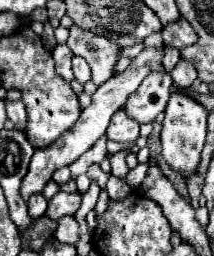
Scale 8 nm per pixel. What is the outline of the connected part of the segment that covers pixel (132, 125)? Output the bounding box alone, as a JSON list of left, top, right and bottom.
[106,109,140,143]

